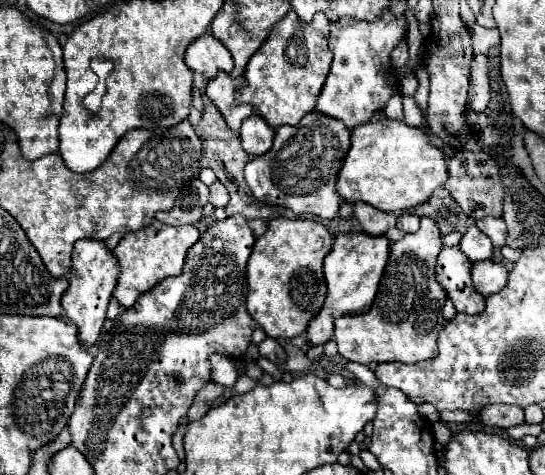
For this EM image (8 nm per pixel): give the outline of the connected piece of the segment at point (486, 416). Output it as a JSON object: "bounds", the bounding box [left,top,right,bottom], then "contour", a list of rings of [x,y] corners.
{"bounds":[479,404,525,428],"contour":[[[491,404],[483,406],[479,410],[479,416],[485,426],[499,426],[499,428],[511,428],[525,422],[523,408],[519,406],[505,406],[505,404]]]}

